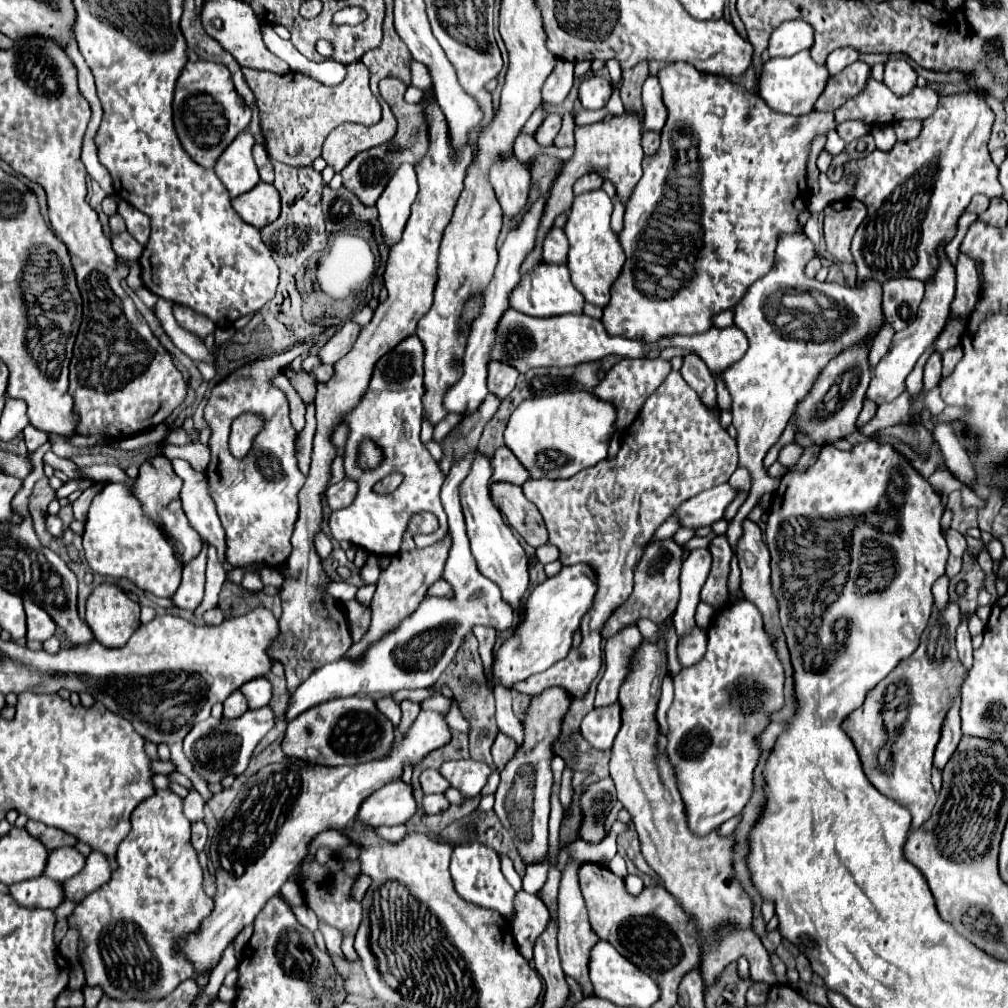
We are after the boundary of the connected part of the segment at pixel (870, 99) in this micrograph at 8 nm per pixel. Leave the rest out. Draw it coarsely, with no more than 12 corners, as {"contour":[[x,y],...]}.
{"contour":[[869,77],[865,89],[835,109],[837,125],[847,119],[891,125],[925,119],[939,93],[913,87],[897,97]]}

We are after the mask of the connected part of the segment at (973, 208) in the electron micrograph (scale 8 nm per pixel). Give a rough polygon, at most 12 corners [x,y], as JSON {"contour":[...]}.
{"contour":[[975,195],[965,211],[967,213],[985,211],[989,197]]}

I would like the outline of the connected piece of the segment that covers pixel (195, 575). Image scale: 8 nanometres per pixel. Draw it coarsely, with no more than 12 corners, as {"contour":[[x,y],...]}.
{"contour":[[207,545],[183,567],[173,603],[194,611],[203,599]]}

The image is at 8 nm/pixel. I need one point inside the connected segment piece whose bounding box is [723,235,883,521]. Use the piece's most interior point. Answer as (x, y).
(787, 348)

